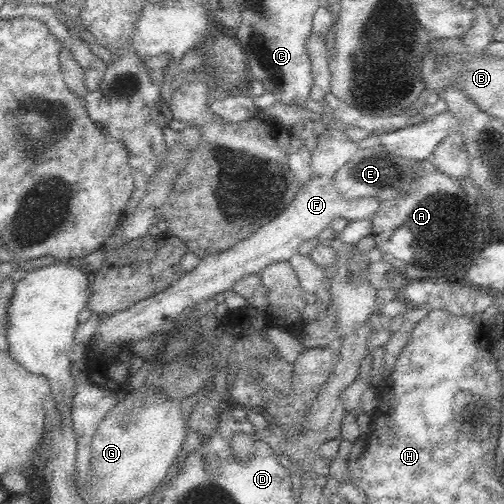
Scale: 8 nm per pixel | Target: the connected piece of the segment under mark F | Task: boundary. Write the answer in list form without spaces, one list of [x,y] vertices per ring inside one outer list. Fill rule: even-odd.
[[[330,128],[318,136],[312,150],[312,174],[310,180],[300,187],[296,198],[282,212],[255,230],[246,240],[237,242],[224,252],[216,252],[202,258],[201,262],[173,286],[150,298],[146,298],[126,310],[120,310],[110,316],[103,316],[98,323],[94,336],[87,346],[100,347],[107,350],[110,346],[126,345],[148,338],[152,332],[160,330],[164,324],[174,326],[184,320],[188,311],[194,306],[215,297],[218,293],[226,293],[242,278],[252,274],[260,276],[262,269],[274,262],[289,261],[300,242],[316,238],[323,228],[330,226],[334,218],[346,218],[348,221],[372,219],[378,210],[380,200],[374,197],[344,198],[335,187],[335,172],[348,162],[357,152],[358,145],[349,139],[339,128]]]

